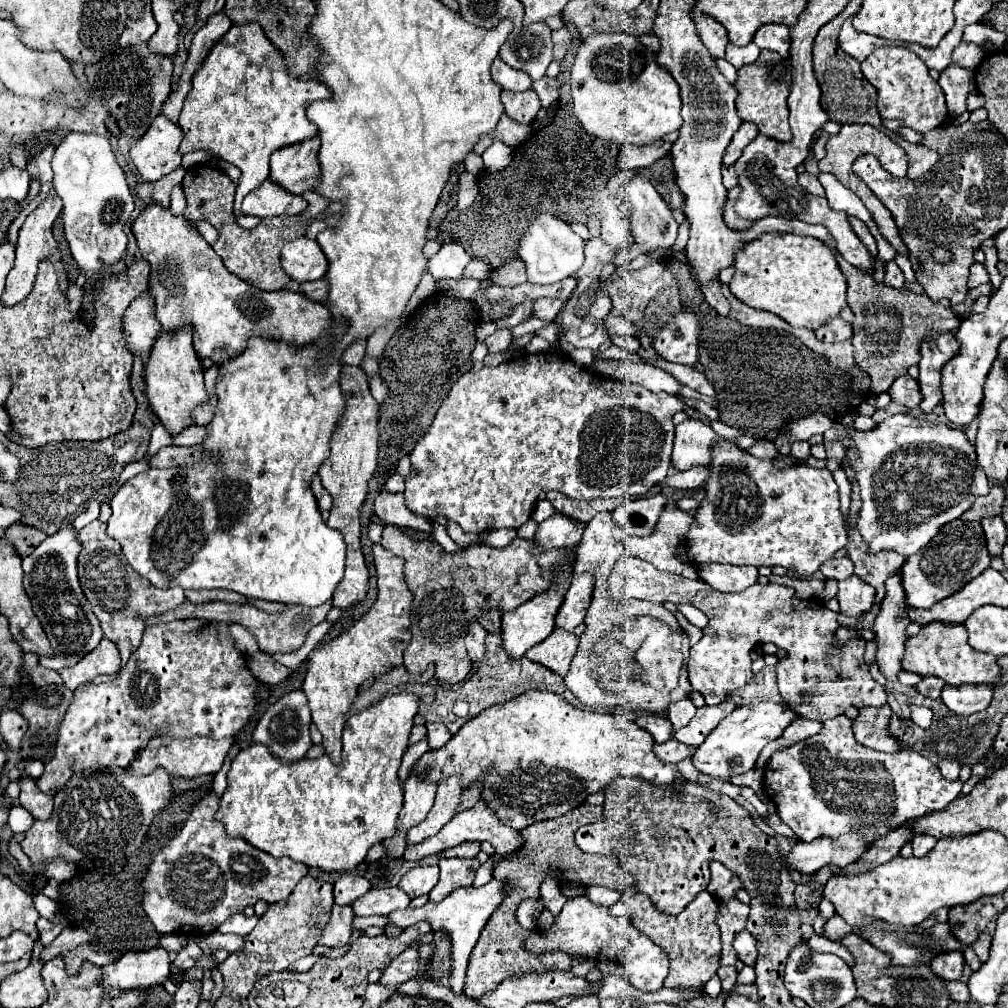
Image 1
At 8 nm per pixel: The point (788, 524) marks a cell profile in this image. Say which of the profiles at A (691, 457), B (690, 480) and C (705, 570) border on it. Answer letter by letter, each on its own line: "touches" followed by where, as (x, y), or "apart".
A: touches (711, 452)
B: touches (707, 477)
C: touches (728, 563)

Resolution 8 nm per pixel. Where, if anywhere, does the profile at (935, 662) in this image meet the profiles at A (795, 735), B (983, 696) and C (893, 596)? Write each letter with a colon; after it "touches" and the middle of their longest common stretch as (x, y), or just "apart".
A: apart
B: touches (969, 684)
C: touches (904, 653)

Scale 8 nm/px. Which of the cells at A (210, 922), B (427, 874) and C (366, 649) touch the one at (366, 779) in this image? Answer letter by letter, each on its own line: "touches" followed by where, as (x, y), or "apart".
A: touches (250, 843)
B: apart
C: touches (341, 746)

